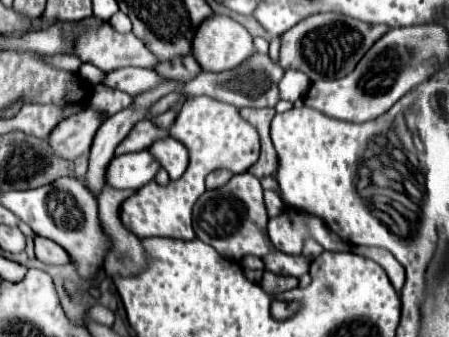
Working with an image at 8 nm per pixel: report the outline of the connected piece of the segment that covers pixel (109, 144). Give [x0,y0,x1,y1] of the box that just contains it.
[83,80,179,196]

